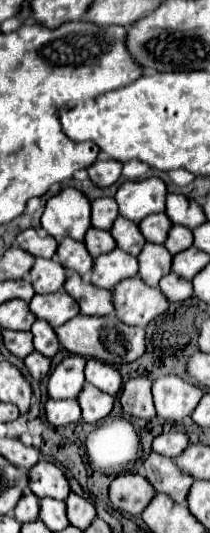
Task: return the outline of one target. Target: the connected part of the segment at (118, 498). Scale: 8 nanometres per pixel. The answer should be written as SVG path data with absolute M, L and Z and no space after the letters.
M139 473L117 475L113 479L113 483L109 485L111 505L115 509L127 511L131 515L141 515L153 495L155 495L155 489Z

